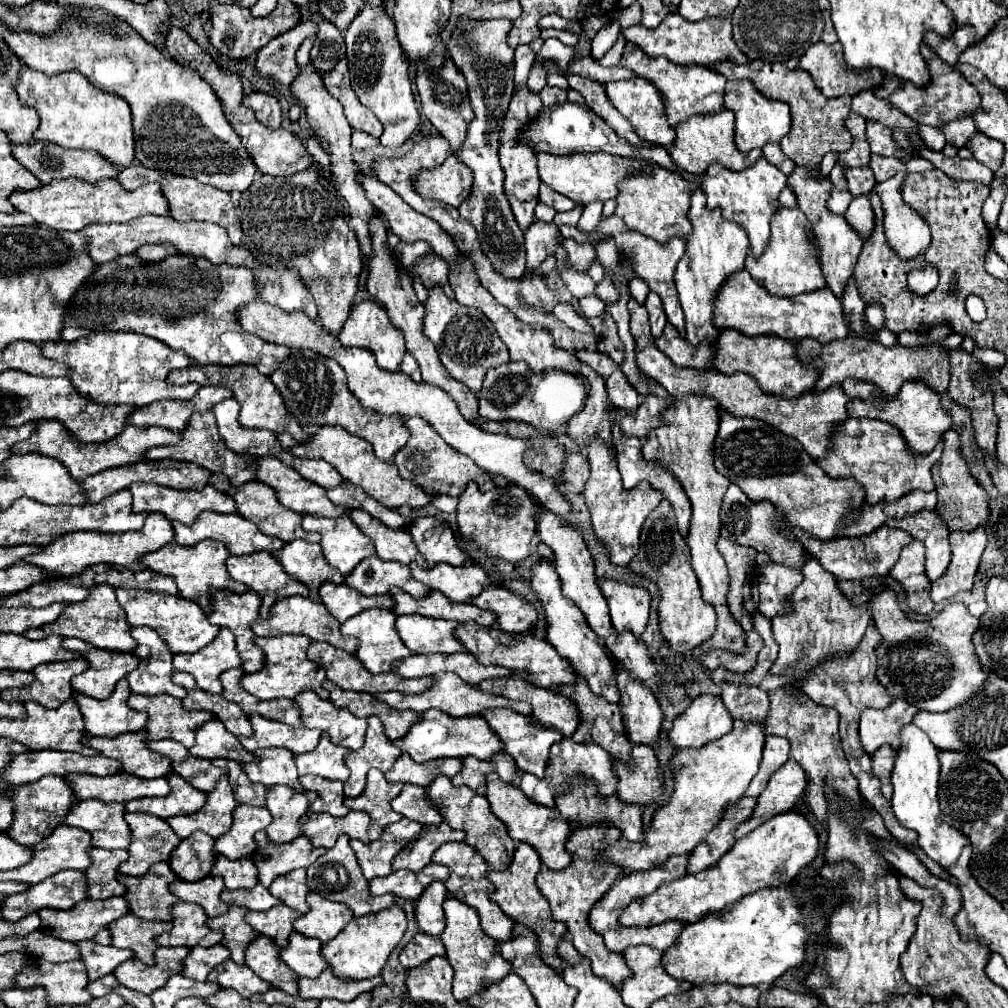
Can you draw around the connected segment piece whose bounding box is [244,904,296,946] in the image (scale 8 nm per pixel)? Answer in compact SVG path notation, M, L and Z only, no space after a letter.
M280 904L264 914L260 912L248 912L244 916L246 924L250 924L258 934L268 936L276 946L284 946L284 942L288 940L288 934L292 932L292 918L294 918L294 910L290 910L288 906Z

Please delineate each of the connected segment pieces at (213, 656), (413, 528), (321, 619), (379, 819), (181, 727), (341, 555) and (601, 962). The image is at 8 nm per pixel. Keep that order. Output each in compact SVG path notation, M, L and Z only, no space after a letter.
M220 628L218 636L202 650L194 654L174 654L172 666L174 670L192 674L202 690L220 694L220 674L230 668L240 668L240 656L236 654L232 632Z
M432 516L416 518L408 530L414 538L416 548L430 566L442 562L450 566L460 566L466 562L466 554L456 546L456 538L446 522L440 522Z
M292 596L292 598L282 598L278 602L274 602L274 606L270 610L270 618L266 622L256 620L250 624L250 628L256 636L302 634L302 636L308 636L312 642L328 642L346 652L356 652L356 638L344 638L338 632L338 626L340 626L340 622L336 622L336 618L332 618L332 614L328 614L328 610L322 602L312 602L310 598L304 598L304 596Z
M372 768L368 772L366 778L366 788L358 798L346 798L344 806L348 806L350 810L362 810L370 816L370 828L368 828L368 836L370 840L378 840L380 834L384 832L384 828L392 822L400 820L400 814L396 814L390 806L392 798L396 798L402 790L402 784L392 784L384 778L384 774L376 768Z
M130 694L128 706L136 712L148 714L148 722L142 728L144 738L148 738L148 742L170 738L180 742L184 748L192 748L196 728L204 724L202 712L186 712L180 706L180 700L168 694L162 696Z
M302 514L302 528L322 536L322 556L340 574L350 574L364 558L374 554L372 540L360 534L360 528L346 514L340 518Z
M602 822L590 826L572 826L572 832L566 842L566 850L572 854L572 864L564 870L548 870L548 868L540 870L540 874L536 876L536 886L540 894L548 900L552 916L568 926L574 948L578 950L580 956L590 960L592 972L608 980L612 986L620 988L620 982L624 982L624 978L630 978L632 972L628 970L628 966L624 966L624 958L612 954L604 946L604 940L588 926L588 910L608 892L608 888L620 876L620 868L616 868L606 858L602 858L608 840L616 840L616 838L620 838L620 830L608 824L602 826Z

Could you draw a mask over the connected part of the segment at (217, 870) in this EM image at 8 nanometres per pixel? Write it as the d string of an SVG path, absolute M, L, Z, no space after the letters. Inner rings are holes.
M216 858L214 866L210 870L212 876L220 876L228 890L240 890L240 888L252 888L256 886L256 866L250 858L240 860L228 860L228 858Z

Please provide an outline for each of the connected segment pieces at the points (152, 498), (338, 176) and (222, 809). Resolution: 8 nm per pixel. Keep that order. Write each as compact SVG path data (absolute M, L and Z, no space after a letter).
M138 482L138 484L132 484L128 490L132 492L132 510L136 514L140 514L140 512L160 512L166 518L178 520L186 526L190 526L196 520L196 516L204 510L214 510L214 512L222 512L222 514L236 512L236 504L230 500L230 496L216 490L214 486L204 486L202 490L168 490L164 486L152 484L152 482L148 482L148 484Z
M308 64L300 68L298 78L290 84L290 92L294 96L294 100L304 106L306 110L306 120L312 126L320 146L324 148L324 152L330 156L330 172L332 172L332 180L330 184L338 190L338 194L346 200L348 210L350 210L350 218L348 218L348 226L356 232L358 242L360 242L360 250L364 254L364 258L370 258L372 254L372 240L370 240L370 232L368 232L368 222L376 216L380 216L380 212L370 204L370 200L366 198L364 190L360 190L360 166L354 162L352 158L352 146L350 146L350 136L352 136L352 128L348 126L348 120L344 118L342 106L340 102L326 90L320 72Z
M222 776L212 792L206 794L206 804L186 816L174 816L166 822L180 838L188 838L194 832L204 832L212 838L218 838L232 826L232 810L236 808L236 800L232 788L228 786L228 778Z

